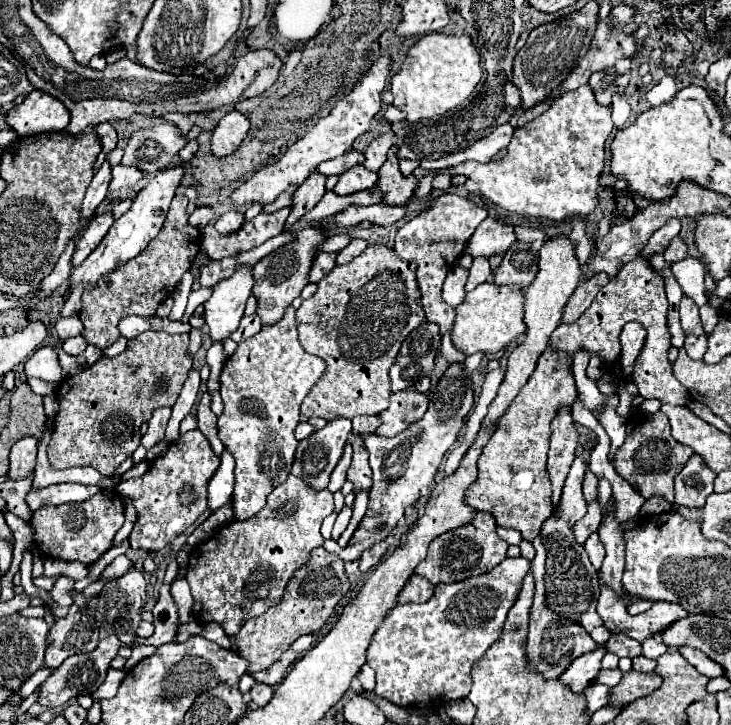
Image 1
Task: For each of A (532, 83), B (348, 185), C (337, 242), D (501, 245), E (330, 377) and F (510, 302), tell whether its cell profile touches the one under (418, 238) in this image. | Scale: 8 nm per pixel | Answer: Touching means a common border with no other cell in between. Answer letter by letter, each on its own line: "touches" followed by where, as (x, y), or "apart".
A: apart
B: apart
C: apart
D: touches (473, 231)
E: touches (416, 279)
F: touches (453, 321)

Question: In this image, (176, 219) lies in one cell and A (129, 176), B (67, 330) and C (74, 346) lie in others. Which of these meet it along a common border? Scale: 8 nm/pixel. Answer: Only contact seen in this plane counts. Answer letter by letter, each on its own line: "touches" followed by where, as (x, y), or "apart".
A: apart
B: touches (82, 324)
C: touches (84, 339)

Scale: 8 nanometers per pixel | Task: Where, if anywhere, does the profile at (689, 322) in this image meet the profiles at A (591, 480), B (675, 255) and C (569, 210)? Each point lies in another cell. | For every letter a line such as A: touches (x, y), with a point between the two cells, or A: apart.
A: apart
B: apart
C: apart

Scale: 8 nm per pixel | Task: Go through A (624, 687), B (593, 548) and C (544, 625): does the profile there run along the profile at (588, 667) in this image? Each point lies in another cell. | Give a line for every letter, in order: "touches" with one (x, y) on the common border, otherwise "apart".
A: apart
B: apart
C: touches (577, 658)

